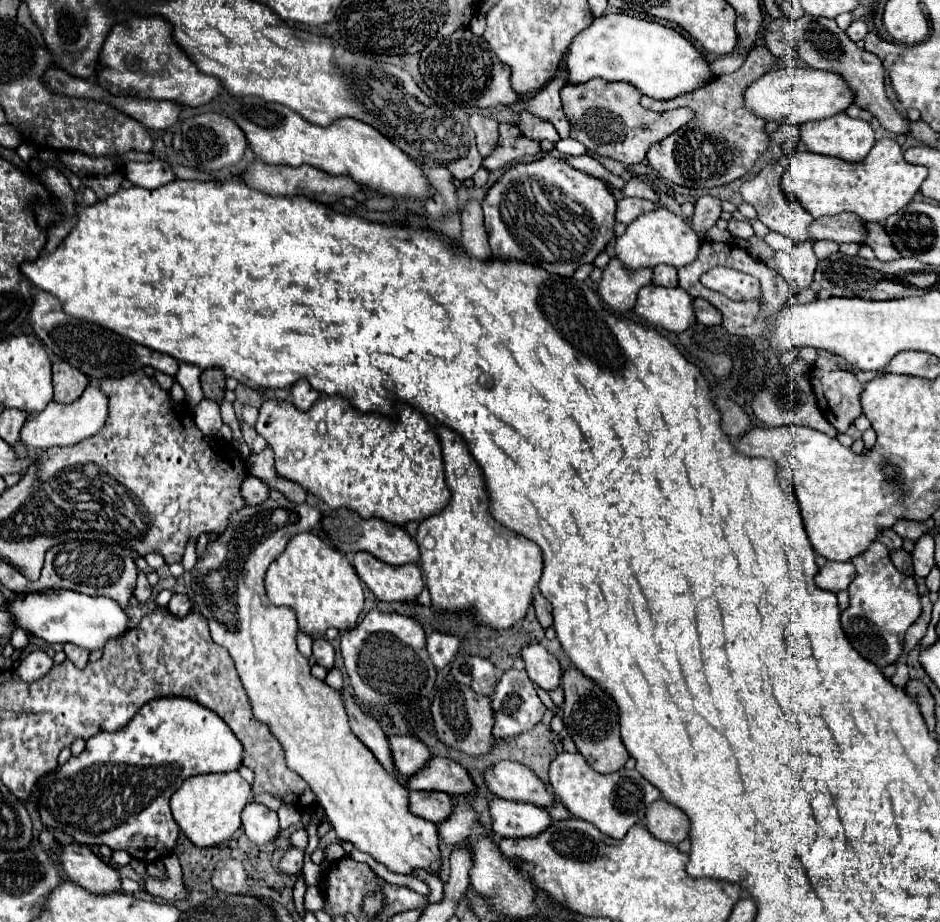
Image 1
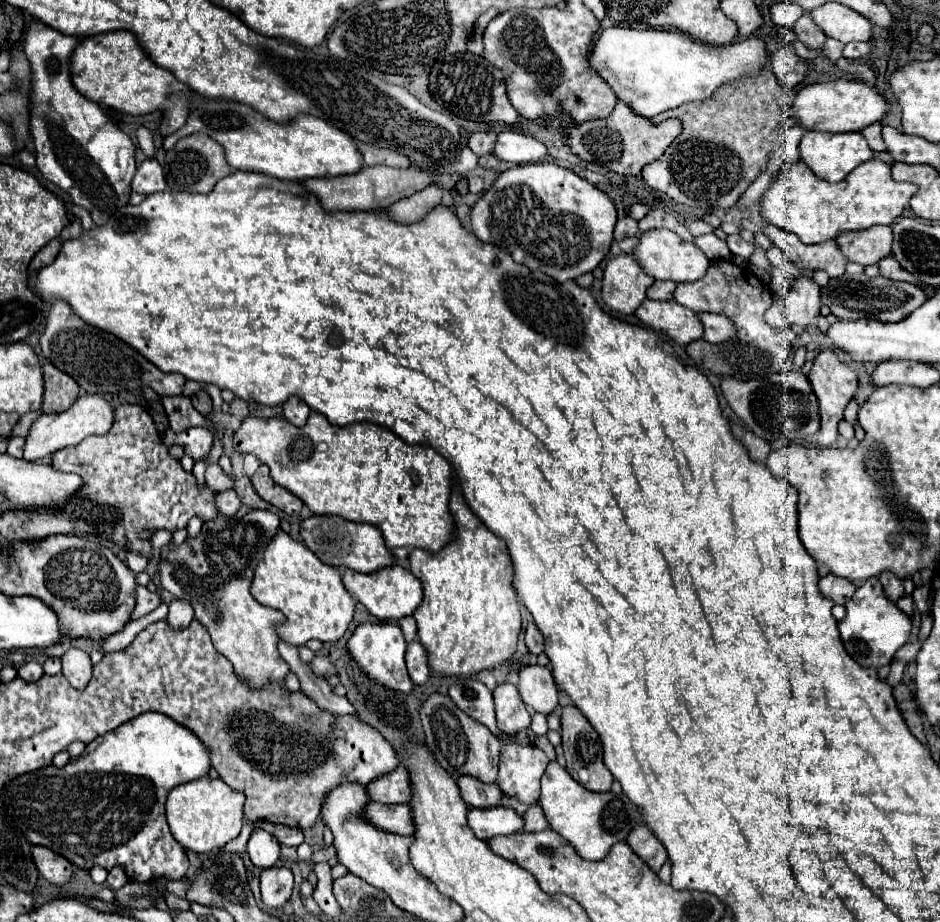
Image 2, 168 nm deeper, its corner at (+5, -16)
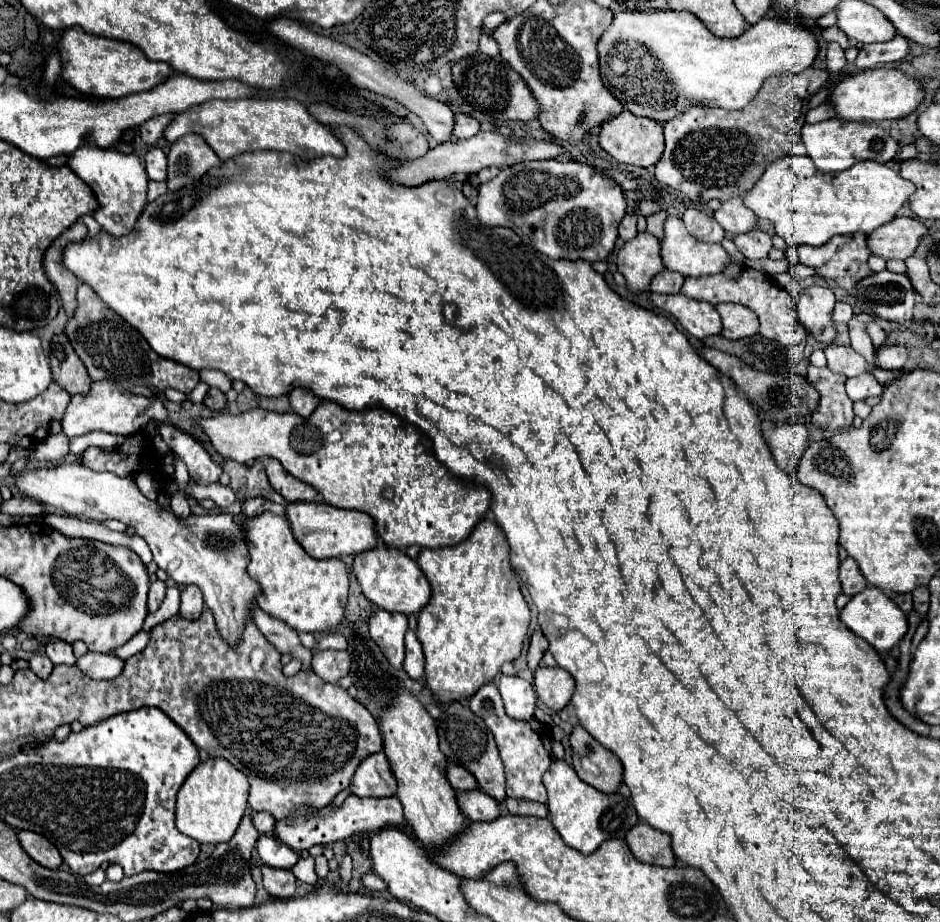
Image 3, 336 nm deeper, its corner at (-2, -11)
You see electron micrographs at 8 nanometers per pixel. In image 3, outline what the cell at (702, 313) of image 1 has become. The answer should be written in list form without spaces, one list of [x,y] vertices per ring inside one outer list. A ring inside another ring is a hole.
[[[720,303],[716,305],[724,329],[722,335],[726,339],[744,339],[744,337],[752,337],[758,333],[758,317],[752,309],[744,307],[744,305],[734,305],[734,303]]]

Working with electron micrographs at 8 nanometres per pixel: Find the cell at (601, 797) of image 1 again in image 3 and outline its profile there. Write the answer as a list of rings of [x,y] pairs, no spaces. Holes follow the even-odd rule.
[[[554,759],[544,773],[544,787],[548,791],[548,813],[554,829],[564,843],[580,853],[594,853],[606,839],[624,839],[624,835],[638,823],[636,809],[622,795],[606,795],[588,783],[580,781],[576,771],[562,759]]]

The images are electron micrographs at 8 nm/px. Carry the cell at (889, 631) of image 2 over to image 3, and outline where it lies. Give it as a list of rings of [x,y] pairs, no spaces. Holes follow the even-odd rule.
[[[866,587],[864,591],[860,591],[858,595],[854,595],[848,605],[840,611],[840,621],[854,631],[856,635],[860,635],[864,641],[868,641],[878,653],[884,653],[888,649],[892,649],[906,633],[908,623],[906,623],[906,615],[900,611],[900,607],[878,587]]]

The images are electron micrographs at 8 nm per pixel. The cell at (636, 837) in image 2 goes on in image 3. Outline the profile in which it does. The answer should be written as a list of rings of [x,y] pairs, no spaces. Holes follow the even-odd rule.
[[[638,823],[636,827],[632,827],[626,835],[626,843],[632,855],[644,863],[672,867],[676,861],[670,847],[670,835],[656,831],[646,823]]]

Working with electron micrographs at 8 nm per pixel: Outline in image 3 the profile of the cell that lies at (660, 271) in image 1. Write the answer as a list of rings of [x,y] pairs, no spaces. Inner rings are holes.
[[[664,269],[660,275],[656,275],[650,283],[650,291],[652,293],[680,293],[684,283],[684,275],[680,273],[672,273],[668,269]]]

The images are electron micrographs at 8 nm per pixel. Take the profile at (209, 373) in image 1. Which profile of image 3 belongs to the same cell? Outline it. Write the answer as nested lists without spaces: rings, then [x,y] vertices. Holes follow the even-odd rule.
[[[208,389],[204,405],[212,411],[224,411],[226,409],[226,395],[220,393],[218,389]]]

